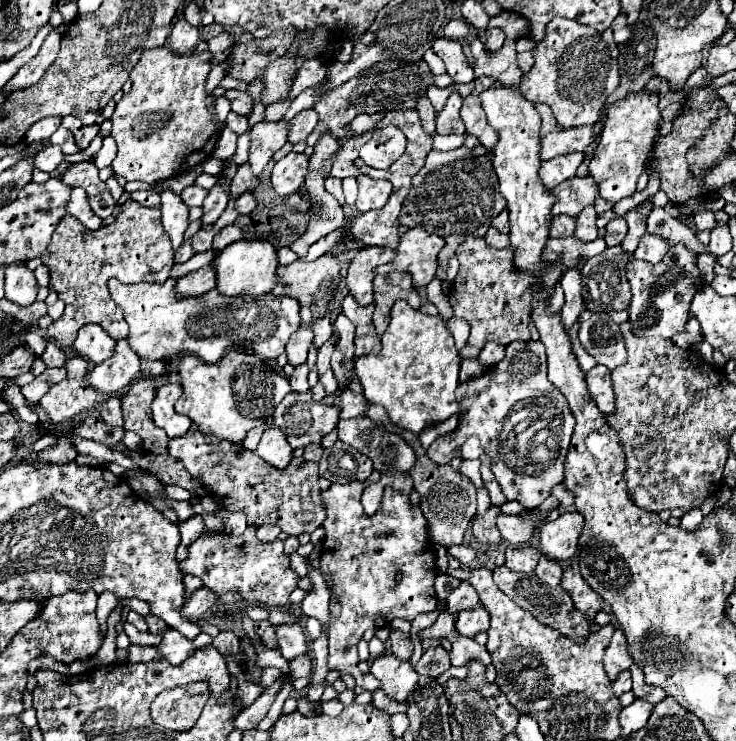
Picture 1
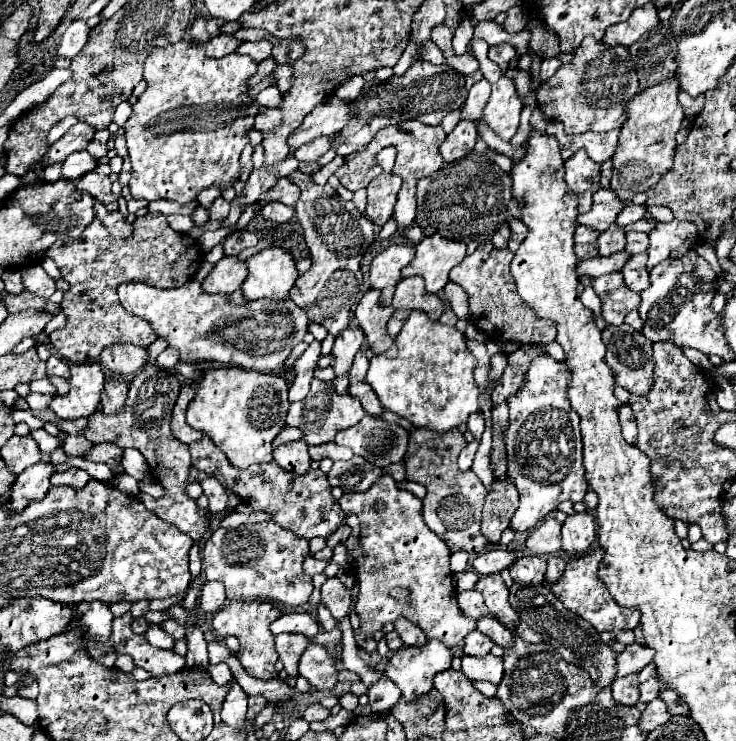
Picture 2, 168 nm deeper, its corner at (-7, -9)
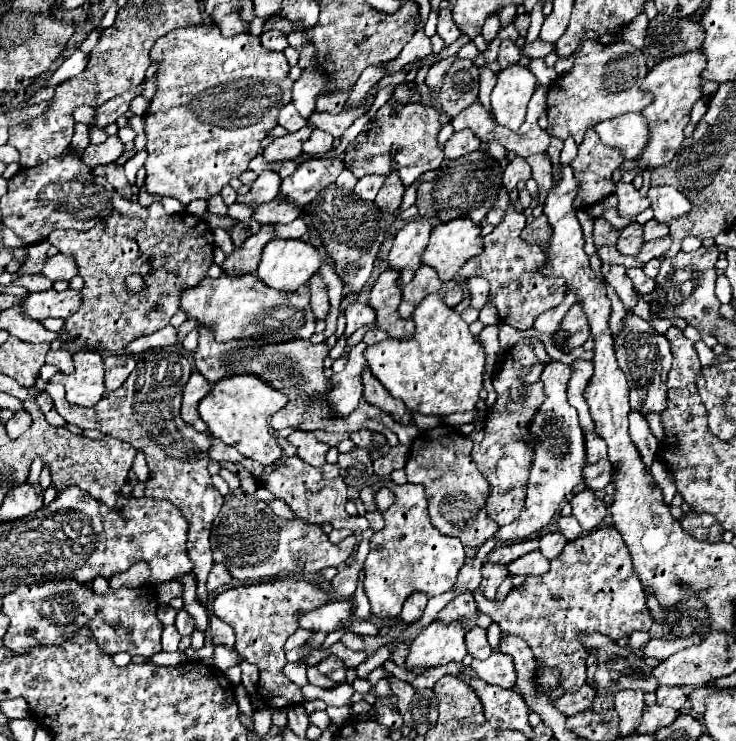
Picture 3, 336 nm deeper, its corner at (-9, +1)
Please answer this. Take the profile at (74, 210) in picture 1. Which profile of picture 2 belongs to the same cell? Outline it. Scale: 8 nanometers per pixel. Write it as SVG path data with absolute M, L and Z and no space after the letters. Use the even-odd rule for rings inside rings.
M95 202L93 210L95 210L95 218L101 220L101 224L109 230L109 234L113 238L127 238L127 236L131 236L133 226L125 222L121 212L109 212L101 202Z

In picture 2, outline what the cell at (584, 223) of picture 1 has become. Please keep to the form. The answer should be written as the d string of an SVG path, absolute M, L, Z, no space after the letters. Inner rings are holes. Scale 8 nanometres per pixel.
M611 224L597 238L597 250L599 250L601 256L609 256L609 254L621 252L623 248L625 248L625 232L619 230L615 224Z

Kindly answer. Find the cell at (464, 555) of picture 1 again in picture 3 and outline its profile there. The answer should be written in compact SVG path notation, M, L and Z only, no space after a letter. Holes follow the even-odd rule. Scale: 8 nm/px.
M531 538L531 540L523 540L523 542L517 542L517 544L503 544L503 546L497 546L491 554L489 554L489 562L495 562L495 564L503 564L507 566L509 562L521 558L523 554L527 552L533 552L539 548L539 540L537 538Z

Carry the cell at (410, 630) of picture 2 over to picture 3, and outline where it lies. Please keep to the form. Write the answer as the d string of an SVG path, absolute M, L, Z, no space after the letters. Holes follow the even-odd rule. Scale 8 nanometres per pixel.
M415 592L407 598L405 606L403 606L403 612L401 612L401 618L411 624L411 622L417 622L421 616L423 616L423 610L427 606L427 596L423 592Z

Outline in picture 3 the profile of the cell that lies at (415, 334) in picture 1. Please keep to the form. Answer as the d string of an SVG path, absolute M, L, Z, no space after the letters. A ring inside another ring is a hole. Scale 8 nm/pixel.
M437 294L427 296L415 308L413 322L415 336L411 340L385 338L383 342L365 348L363 356L369 370L389 390L389 394L403 400L411 412L433 416L471 412L483 388L483 346L469 332L463 318Z

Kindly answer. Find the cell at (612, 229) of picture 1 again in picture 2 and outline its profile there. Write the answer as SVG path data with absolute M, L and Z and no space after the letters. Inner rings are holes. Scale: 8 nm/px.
M627 232L627 234L625 234L625 252L627 252L627 254L645 252L647 246L649 246L647 234L641 234L641 232Z

